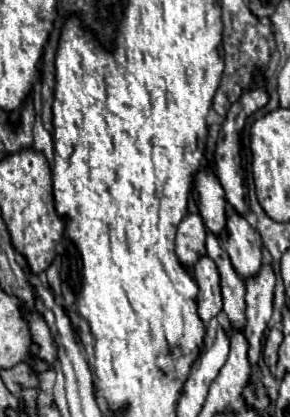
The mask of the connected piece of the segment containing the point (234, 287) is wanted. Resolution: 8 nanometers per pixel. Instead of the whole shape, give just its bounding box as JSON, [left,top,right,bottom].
[207,230,245,328]

